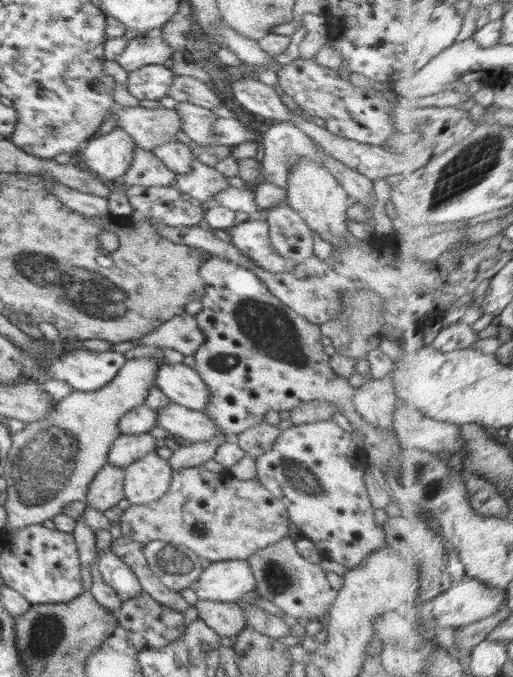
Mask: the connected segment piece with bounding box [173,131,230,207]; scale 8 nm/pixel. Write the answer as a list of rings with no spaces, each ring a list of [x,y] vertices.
[[[182,131],[178,132],[177,140],[188,146],[189,152],[193,153],[193,160],[192,171],[189,174],[175,174],[173,188],[200,200],[205,207],[213,205],[212,196],[230,185],[215,168],[210,168],[201,162],[196,142],[190,140]]]

